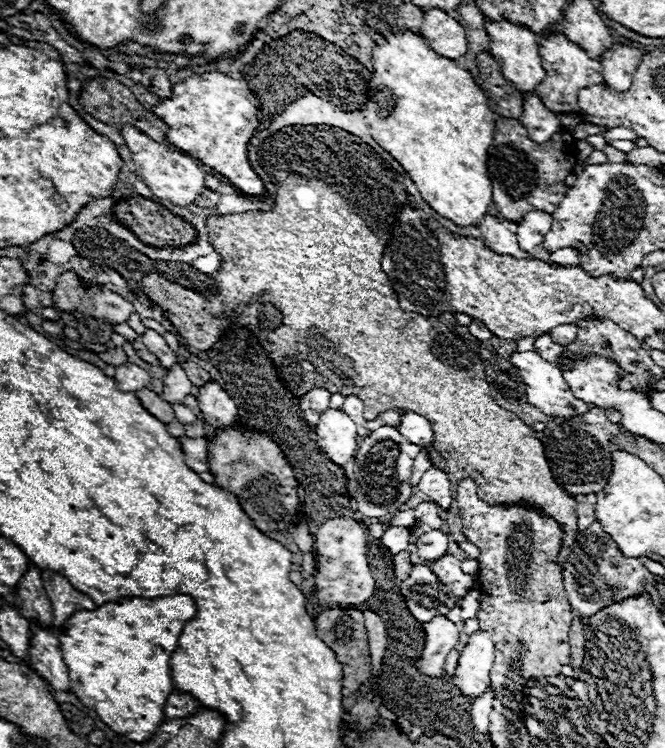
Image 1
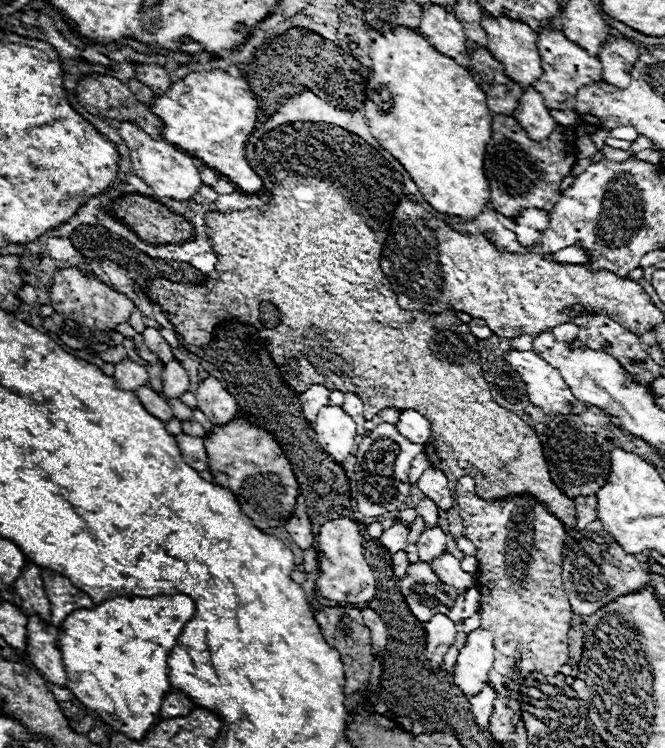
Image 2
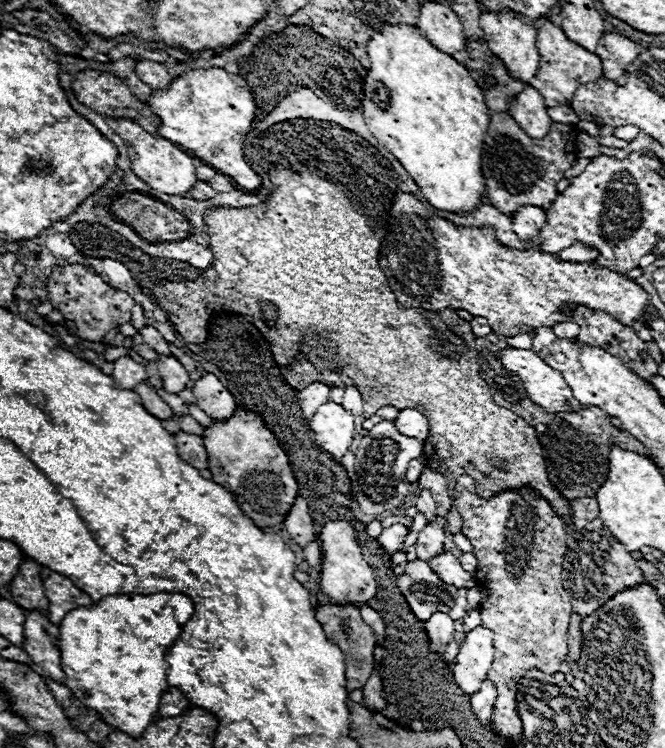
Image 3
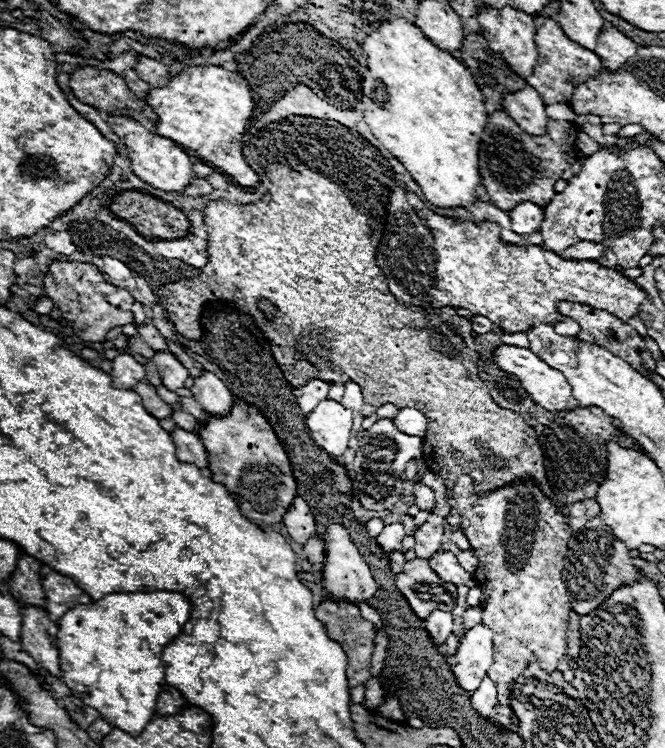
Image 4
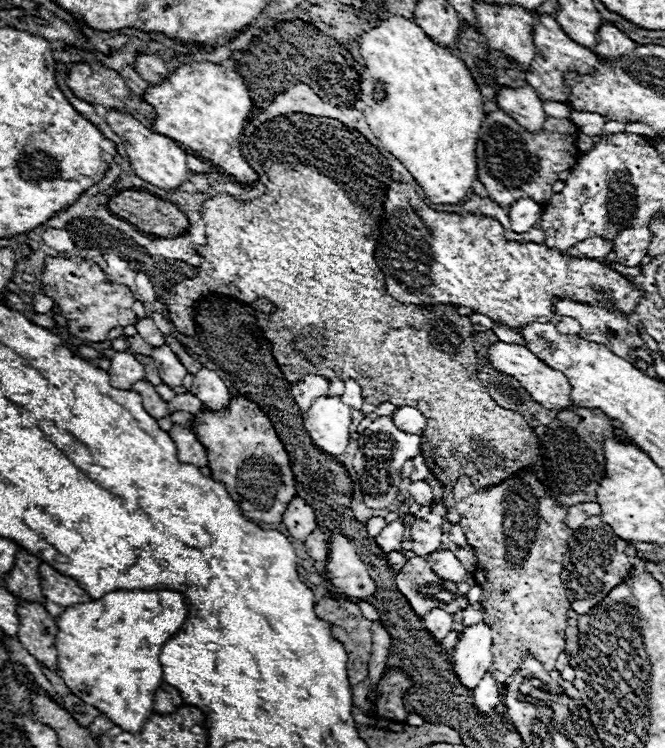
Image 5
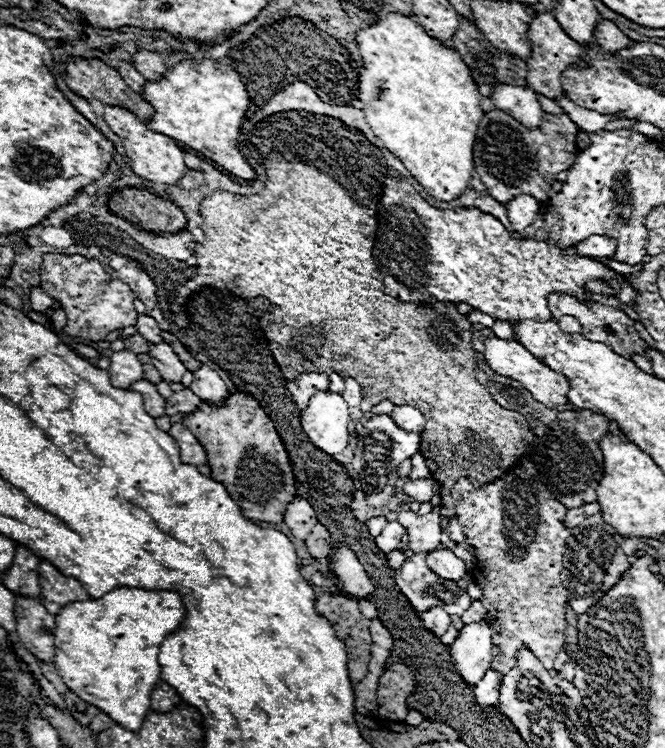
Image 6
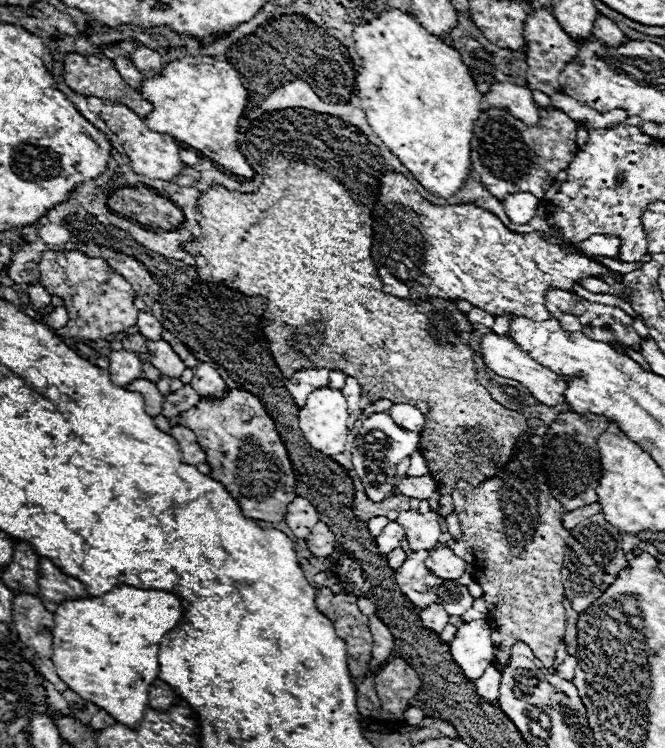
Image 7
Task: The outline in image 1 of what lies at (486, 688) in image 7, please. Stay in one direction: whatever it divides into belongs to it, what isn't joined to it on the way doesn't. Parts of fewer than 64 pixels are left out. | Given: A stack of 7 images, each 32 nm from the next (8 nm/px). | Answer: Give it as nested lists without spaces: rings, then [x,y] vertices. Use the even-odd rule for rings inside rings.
[[[488,690],[476,698],[470,700],[470,712],[472,712],[472,722],[476,726],[478,732],[488,732],[488,726],[490,726],[490,712],[492,712],[492,700],[494,700],[494,692]]]

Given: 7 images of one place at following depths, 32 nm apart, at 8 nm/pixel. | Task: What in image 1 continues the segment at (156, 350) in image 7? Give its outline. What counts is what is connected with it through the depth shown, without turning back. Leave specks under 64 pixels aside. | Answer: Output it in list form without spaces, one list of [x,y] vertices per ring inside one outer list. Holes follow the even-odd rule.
[[[174,364],[170,368],[164,370],[164,390],[162,390],[162,398],[166,398],[166,402],[182,402],[186,394],[190,394],[192,390],[192,382],[186,376],[186,372],[182,370],[180,364]]]

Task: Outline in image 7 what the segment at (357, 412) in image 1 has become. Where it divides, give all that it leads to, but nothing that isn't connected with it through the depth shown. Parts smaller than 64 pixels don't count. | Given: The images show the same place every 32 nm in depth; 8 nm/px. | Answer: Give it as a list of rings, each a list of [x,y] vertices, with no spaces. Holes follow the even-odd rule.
[[[346,376],[346,384],[342,388],[342,394],[348,402],[348,408],[358,408],[358,402],[360,402],[360,384],[354,376]]]

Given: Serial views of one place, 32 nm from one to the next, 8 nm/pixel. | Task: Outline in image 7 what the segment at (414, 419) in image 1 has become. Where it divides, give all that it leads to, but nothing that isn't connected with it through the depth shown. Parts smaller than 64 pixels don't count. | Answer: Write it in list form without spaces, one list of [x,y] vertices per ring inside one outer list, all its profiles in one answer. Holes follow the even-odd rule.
[[[392,404],[392,408],[388,410],[388,414],[404,430],[418,430],[420,432],[424,428],[424,416],[422,416],[422,412],[418,408],[414,408],[414,406],[410,406],[410,404]]]

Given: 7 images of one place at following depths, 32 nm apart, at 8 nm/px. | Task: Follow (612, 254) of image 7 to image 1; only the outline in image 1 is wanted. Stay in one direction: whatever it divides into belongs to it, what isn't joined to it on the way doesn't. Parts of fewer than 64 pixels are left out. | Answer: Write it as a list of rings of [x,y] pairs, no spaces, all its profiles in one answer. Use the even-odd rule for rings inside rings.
[[[566,248],[566,250],[556,250],[550,254],[550,262],[560,264],[560,266],[576,266],[580,264],[580,250],[576,248]]]

